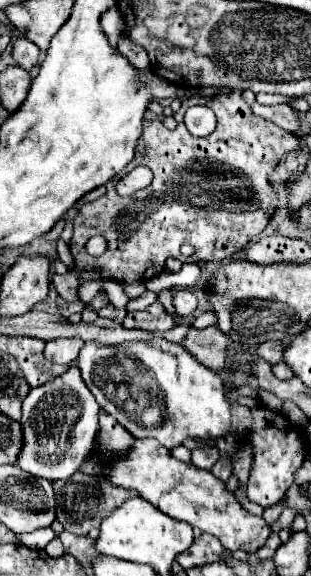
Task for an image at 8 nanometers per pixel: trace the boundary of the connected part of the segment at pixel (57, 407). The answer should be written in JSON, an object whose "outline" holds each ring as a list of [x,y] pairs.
{"outline":[[[70,365],[68,373],[62,373],[56,381],[32,387],[22,405],[20,423],[24,429],[24,449],[20,453],[18,467],[48,481],[66,479],[76,473],[94,445],[100,413],[100,405],[96,405],[92,393],[88,393],[88,387],[80,377],[80,369]]]}

